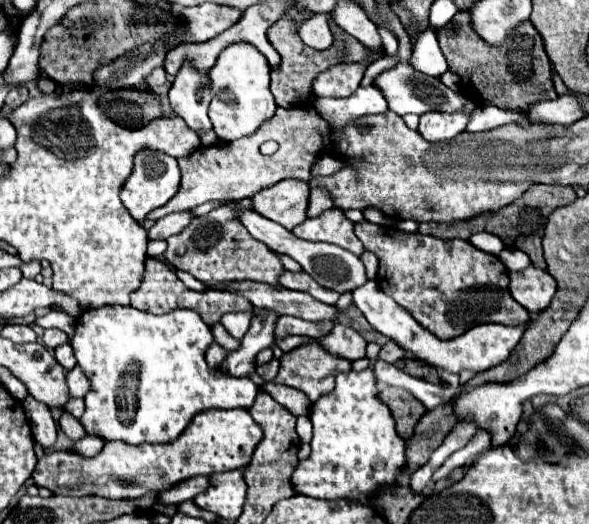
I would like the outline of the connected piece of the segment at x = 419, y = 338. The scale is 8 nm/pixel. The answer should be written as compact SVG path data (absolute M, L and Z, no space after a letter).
M371 280L363 286L359 286L357 290L353 290L353 304L363 312L367 322L375 330L379 330L383 336L395 340L405 350L417 354L417 358L431 362L435 368L443 368L449 372L461 372L461 370L479 372L481 368L493 368L495 364L501 364L511 354L513 346L517 346L517 342L521 340L521 336L527 328L527 324L519 324L519 326L479 324L453 340L439 340L437 336L429 334L421 324L417 324L413 320L413 316L405 308L401 308L391 296L387 296L379 288L377 280Z

